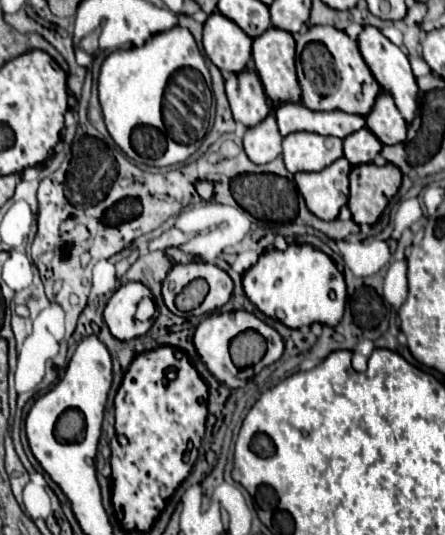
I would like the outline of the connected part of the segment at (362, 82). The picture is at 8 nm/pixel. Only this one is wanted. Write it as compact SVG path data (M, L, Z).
M310 26L310 28L306 28L306 32L298 32L294 38L298 42L296 52L302 52L306 42L322 42L328 48L328 52L332 54L332 58L336 60L336 70L338 70L340 80L342 80L336 94L332 94L330 98L302 98L302 104L312 108L312 110L336 110L338 108L338 110L344 110L350 114L366 116L374 106L374 100L380 92L380 84L374 80L370 68L366 66L360 50L358 50L356 40L352 40L346 32L342 32L334 26Z

